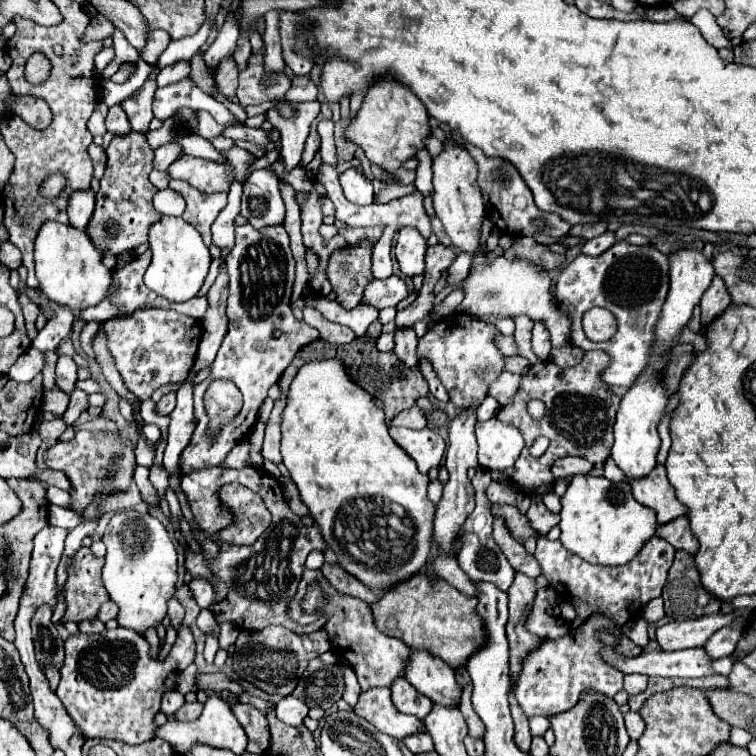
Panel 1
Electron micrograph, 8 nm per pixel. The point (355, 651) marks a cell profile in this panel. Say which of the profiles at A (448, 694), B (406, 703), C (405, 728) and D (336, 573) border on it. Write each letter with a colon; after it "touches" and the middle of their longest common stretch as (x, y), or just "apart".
A: touches (407, 662)
B: touches (395, 680)
C: touches (374, 687)
D: touches (349, 594)

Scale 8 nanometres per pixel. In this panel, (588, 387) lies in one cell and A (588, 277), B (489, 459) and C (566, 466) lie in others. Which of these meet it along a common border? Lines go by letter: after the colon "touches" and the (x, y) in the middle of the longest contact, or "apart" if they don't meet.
A: touches (607, 366)
B: touches (521, 436)
C: touches (568, 456)

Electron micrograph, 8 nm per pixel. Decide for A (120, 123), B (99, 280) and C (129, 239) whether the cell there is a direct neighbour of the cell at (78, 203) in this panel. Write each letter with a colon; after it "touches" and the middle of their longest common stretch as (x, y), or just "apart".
A: apart
B: touches (76, 227)
C: touches (93, 212)

